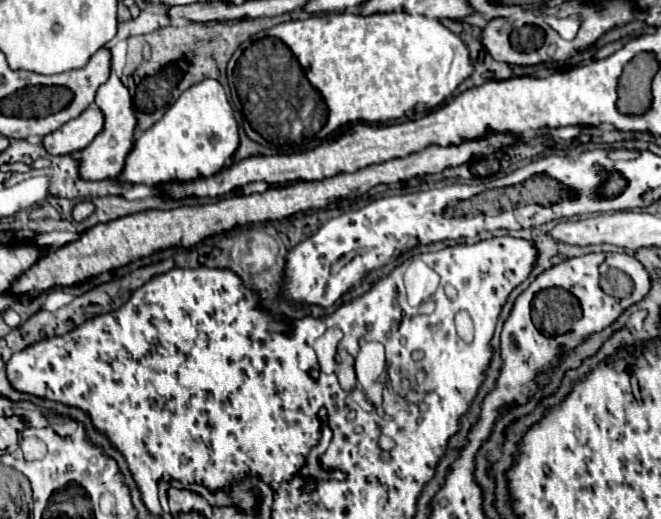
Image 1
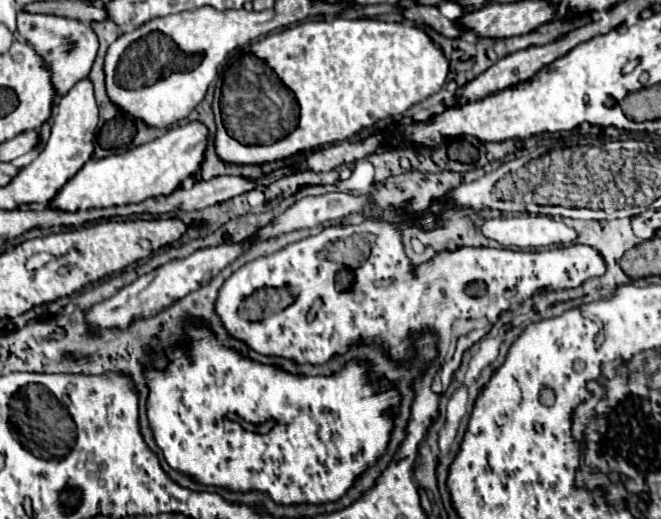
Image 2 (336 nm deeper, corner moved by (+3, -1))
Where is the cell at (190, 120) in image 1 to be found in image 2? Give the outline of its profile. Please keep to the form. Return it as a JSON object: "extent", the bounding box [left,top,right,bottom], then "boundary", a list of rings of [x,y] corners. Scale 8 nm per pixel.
{"extent":[51,121,209,211],"boundary":[[[191,121],[187,125],[173,127],[165,135],[145,145],[137,145],[121,155],[109,155],[103,159],[93,157],[57,193],[57,199],[51,201],[51,207],[61,211],[77,211],[77,209],[91,209],[91,207],[141,203],[147,197],[171,195],[183,181],[191,179],[199,171],[205,159],[207,137],[209,137],[209,129],[201,121]]]}

